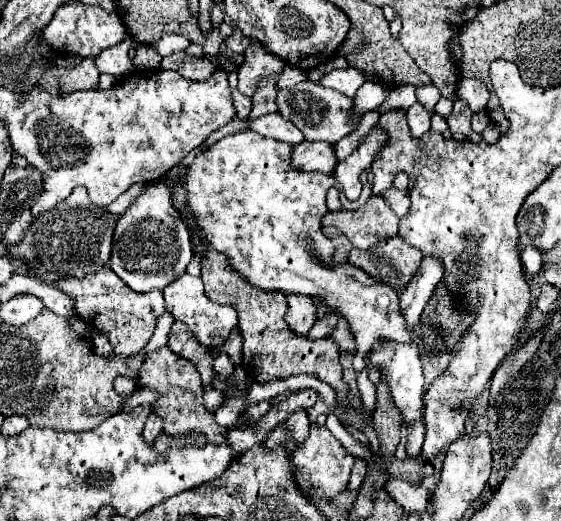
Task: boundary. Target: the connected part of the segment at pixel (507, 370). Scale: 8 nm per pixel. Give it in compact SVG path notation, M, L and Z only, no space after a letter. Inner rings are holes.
M540 332L540 336L532 336L532 340L528 340L528 344L520 344L520 348L512 350L512 352L502 360L502 364L498 366L498 370L496 370L494 376L492 376L492 384L490 384L490 404L496 402L496 396L498 396L498 392L502 390L502 386L508 382L508 378L514 376L514 374L536 354L542 338L544 338L544 332Z

